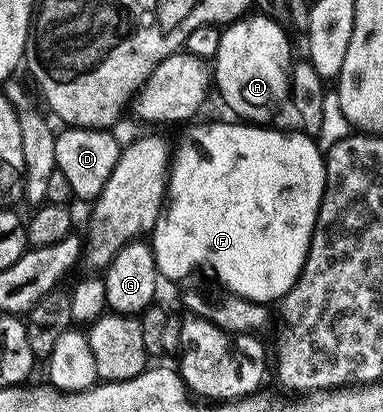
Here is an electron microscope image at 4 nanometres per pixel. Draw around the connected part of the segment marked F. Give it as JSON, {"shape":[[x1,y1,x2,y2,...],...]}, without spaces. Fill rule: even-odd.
{"shape":[[236,124,240,126,200,126,192,130,180,142,180,150,175,151,170,163,170,189,166,195,164,209,156,222,154,231,154,249,156,252,156,269,168,278,188,278,191,270,200,270,209,266,220,277,220,282,231,293,243,296,253,304,277,301,278,296,290,292,292,283,300,275,300,267,308,255,310,231,316,226,316,207,322,204,324,195,324,158,316,158,318,146,303,132,296,134,268,134,269,127,264,124]]}

